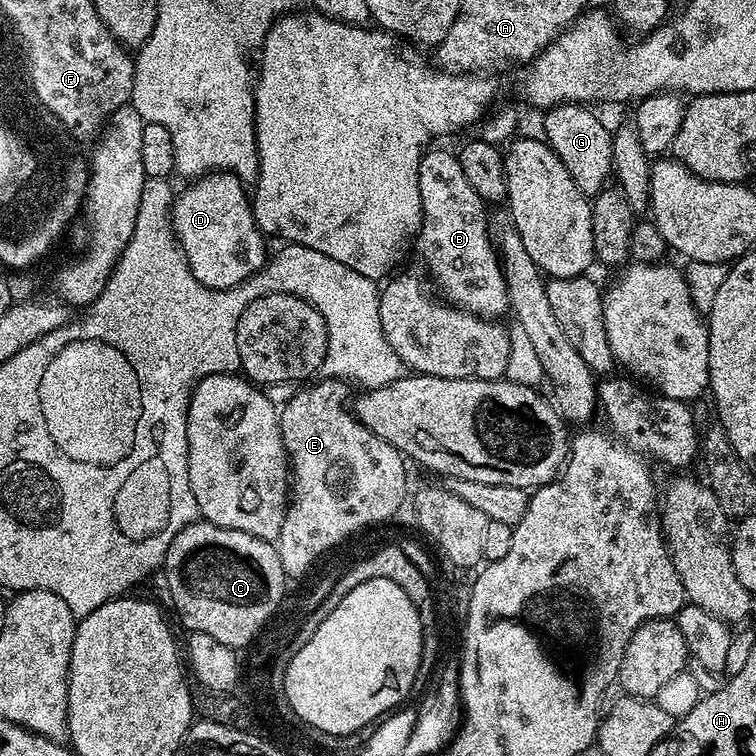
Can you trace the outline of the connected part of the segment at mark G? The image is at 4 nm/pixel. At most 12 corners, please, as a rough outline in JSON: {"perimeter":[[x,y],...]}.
{"perimeter":[[553,104],[543,139],[589,198],[613,175],[612,132],[587,104]]}

